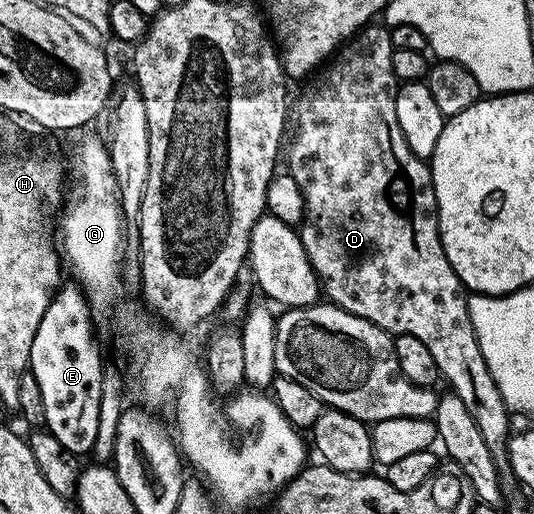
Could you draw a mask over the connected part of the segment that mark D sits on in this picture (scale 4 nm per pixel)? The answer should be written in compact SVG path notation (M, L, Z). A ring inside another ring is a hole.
M376 26L361 27L337 50L331 62L307 80L308 88L297 103L295 100L296 132L293 135L291 132L286 147L286 171L298 181L304 198L304 218L298 224L298 234L327 302L369 319L393 337L418 337L430 349L434 361L438 361L441 380L452 386L451 394L462 397L470 417L478 421L478 430L500 474L500 486L508 489L518 483L508 464L510 412L506 401L502 401L502 393L498 393L498 385L494 385L494 377L490 377L486 357L482 357L470 321L464 282L454 273L442 249L432 168L412 152L406 137L402 137L402 129L398 129L398 80L392 64L392 32L387 26Z

